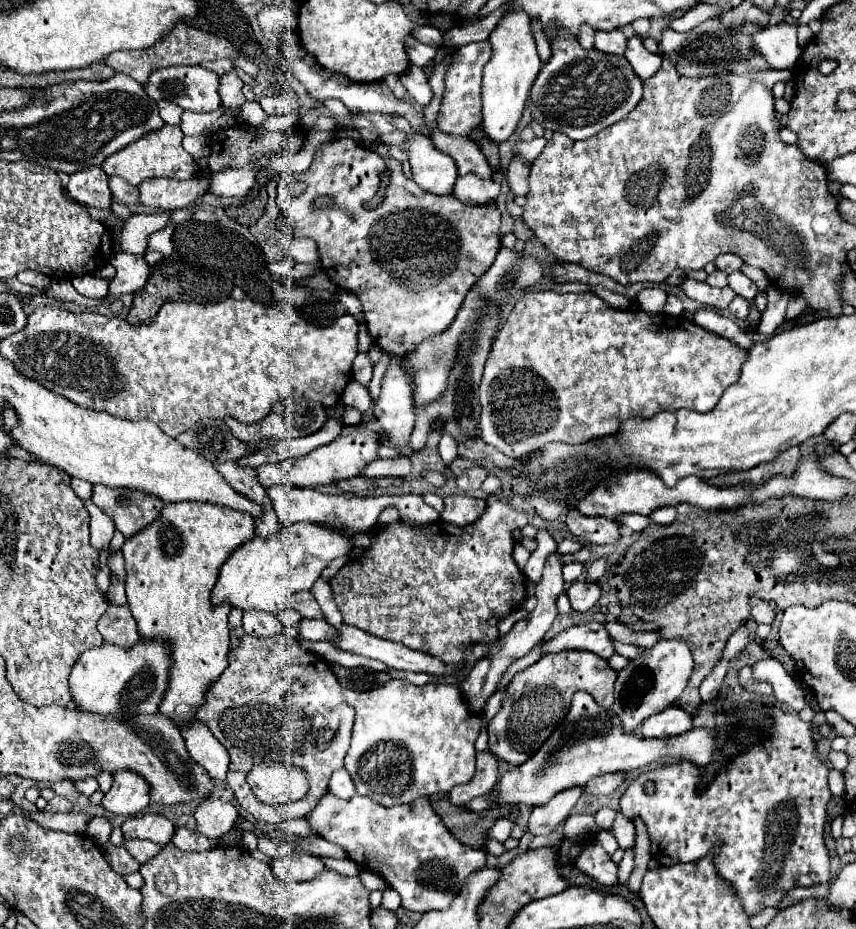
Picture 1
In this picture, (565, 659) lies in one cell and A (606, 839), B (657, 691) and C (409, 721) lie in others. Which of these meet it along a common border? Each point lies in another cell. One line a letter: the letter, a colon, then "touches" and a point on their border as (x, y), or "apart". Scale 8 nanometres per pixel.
A: apart
B: touches (613, 690)
C: touches (498, 708)

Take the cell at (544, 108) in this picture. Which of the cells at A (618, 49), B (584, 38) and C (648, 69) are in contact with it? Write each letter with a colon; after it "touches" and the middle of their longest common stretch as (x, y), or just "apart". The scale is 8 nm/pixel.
A: touches (607, 53)
B: touches (583, 47)
C: touches (632, 68)

